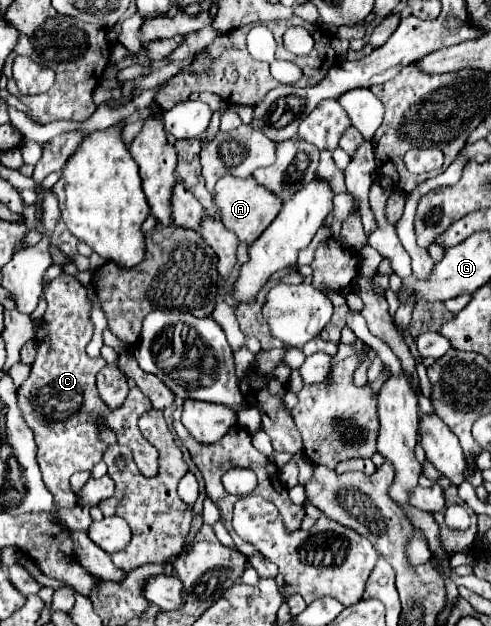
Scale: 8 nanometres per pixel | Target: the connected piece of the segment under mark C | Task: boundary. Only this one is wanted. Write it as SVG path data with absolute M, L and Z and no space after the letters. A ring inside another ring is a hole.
M62 273L44 285L44 299L48 307L42 317L42 325L36 331L38 353L30 377L18 389L18 407L22 409L26 423L34 429L38 465L48 491L54 493L58 507L70 507L76 505L76 495L70 491L68 479L76 471L90 471L98 461L102 461L104 451L108 449L108 445L100 439L102 425L96 423L98 417L104 419L104 427L116 433L116 441L120 445L128 445L132 449L142 475L154 477L158 473L158 451L142 437L136 425L138 417L152 409L150 399L146 399L138 387L132 387L124 403L116 409L110 409L98 395L96 375L106 361L102 357L92 359L86 355L86 345L94 331L86 287L72 275Z

